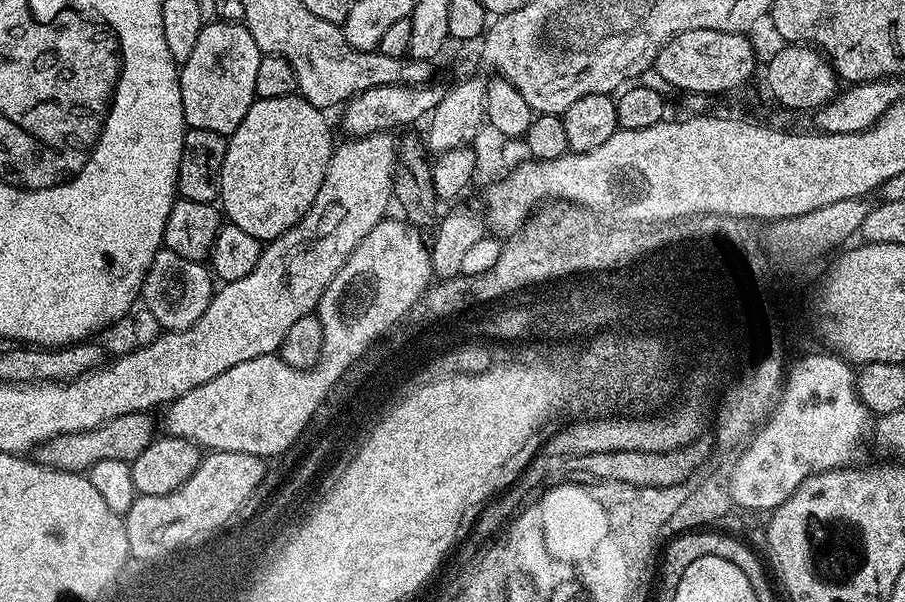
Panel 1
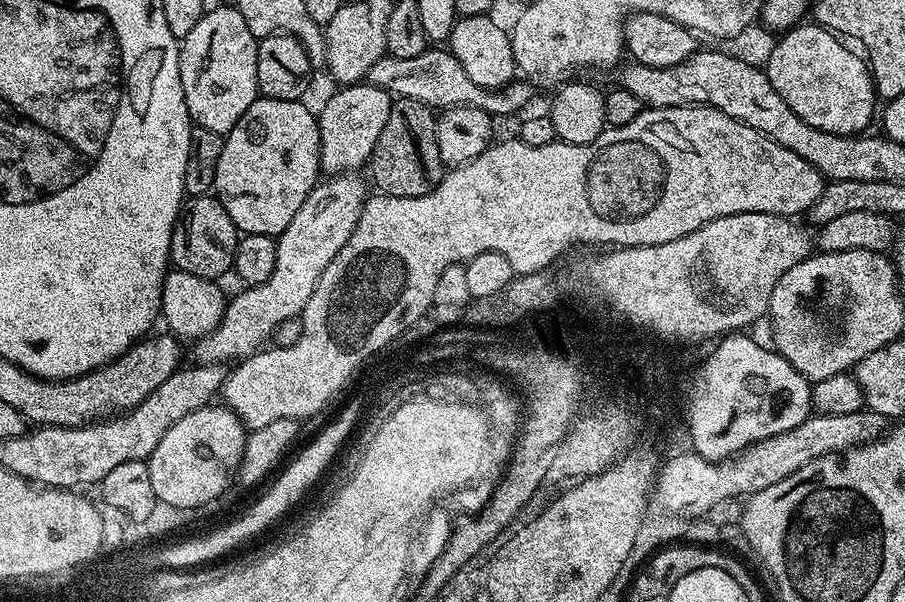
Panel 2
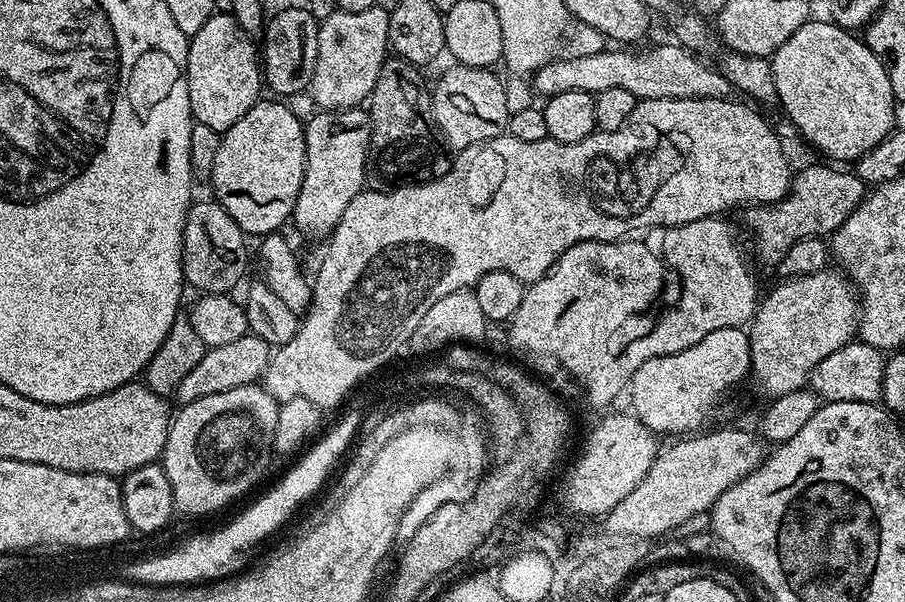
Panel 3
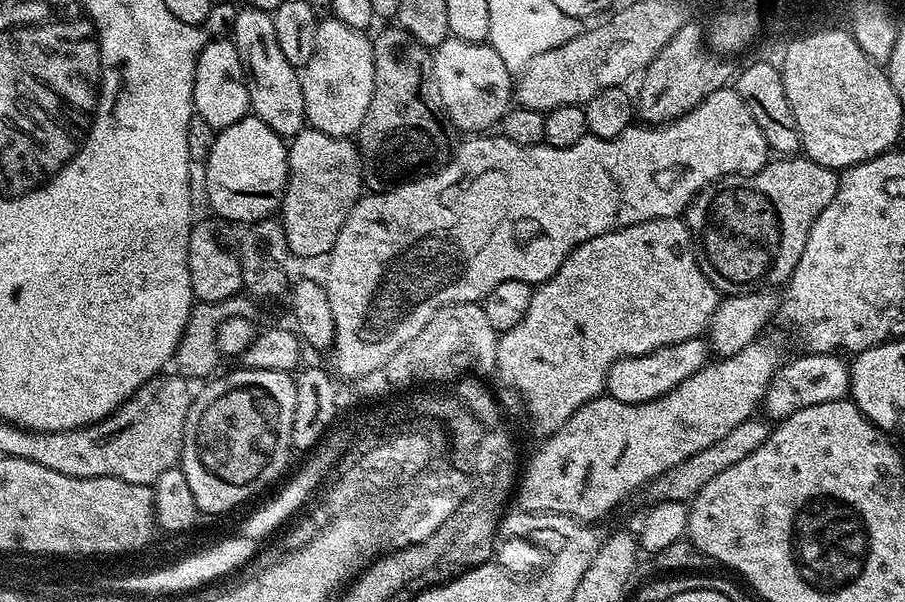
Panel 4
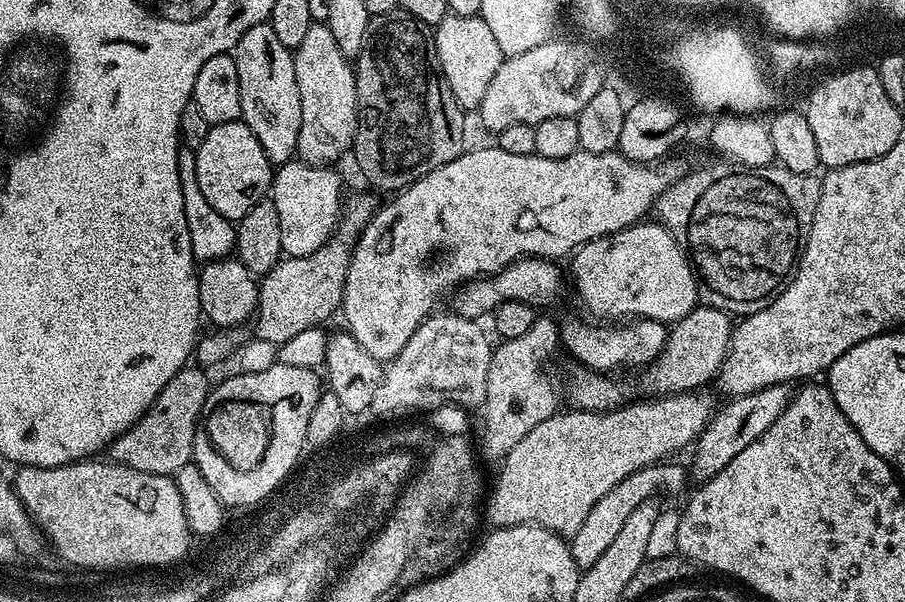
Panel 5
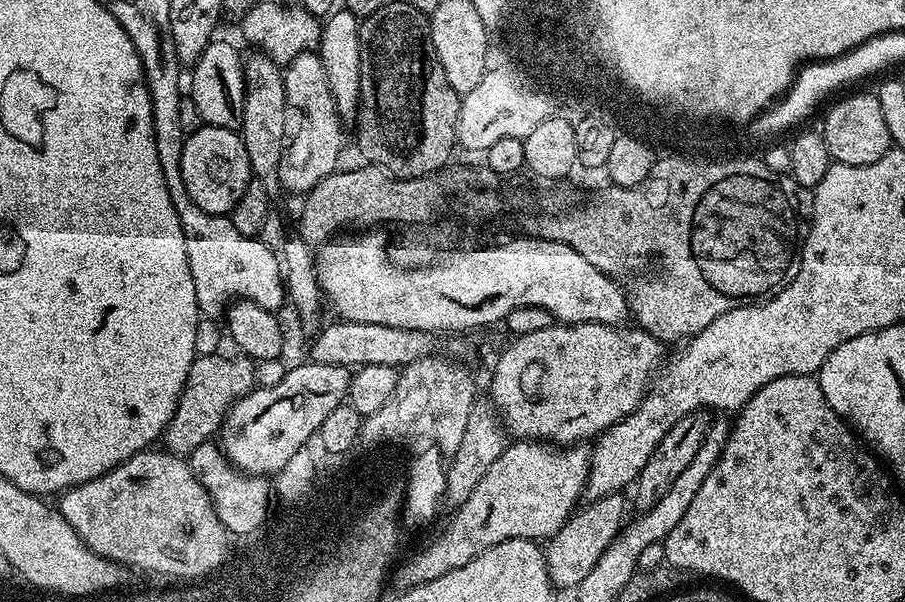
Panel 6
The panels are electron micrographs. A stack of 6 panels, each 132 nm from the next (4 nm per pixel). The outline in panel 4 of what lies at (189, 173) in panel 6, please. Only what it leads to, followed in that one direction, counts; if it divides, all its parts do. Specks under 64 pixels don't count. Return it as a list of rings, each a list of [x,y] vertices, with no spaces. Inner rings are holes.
[[[256,115],[219,129],[202,168],[208,204],[220,220],[237,220],[240,226],[247,226],[281,211],[288,185],[288,144]]]

